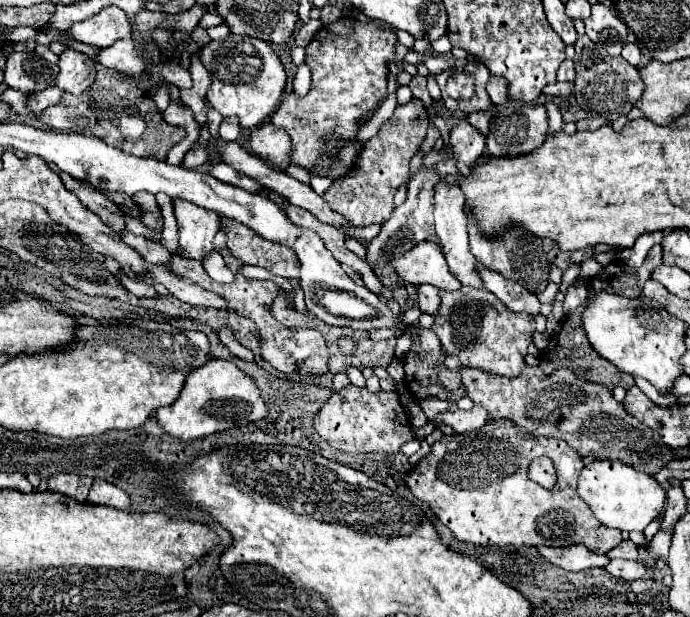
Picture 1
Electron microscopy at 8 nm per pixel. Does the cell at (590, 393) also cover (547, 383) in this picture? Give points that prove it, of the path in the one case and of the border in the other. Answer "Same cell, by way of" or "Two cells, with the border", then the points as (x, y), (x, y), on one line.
Same cell, by way of (569, 393)

